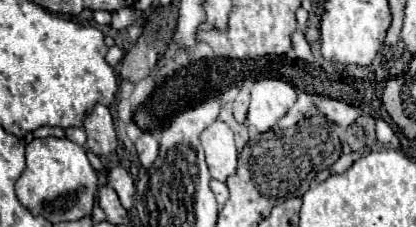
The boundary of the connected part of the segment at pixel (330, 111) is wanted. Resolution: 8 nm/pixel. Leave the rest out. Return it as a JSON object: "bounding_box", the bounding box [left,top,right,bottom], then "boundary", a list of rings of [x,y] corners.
{"bounding_box":[320,98,362,128],"boundary":[[[322,98],[322,102],[320,102],[320,112],[322,112],[328,120],[336,122],[336,124],[342,126],[342,128],[348,128],[350,124],[354,124],[354,122],[362,116],[362,110],[360,110],[360,108],[354,108],[354,106],[346,104],[346,102],[334,100],[334,98]]]}

